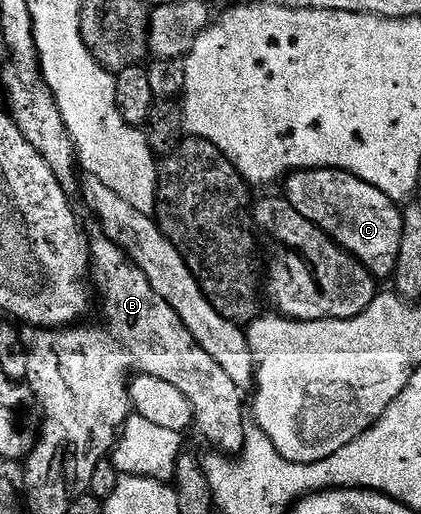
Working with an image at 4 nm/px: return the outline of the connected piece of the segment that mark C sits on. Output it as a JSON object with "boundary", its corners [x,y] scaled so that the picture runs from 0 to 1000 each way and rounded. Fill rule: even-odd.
{"boundary":[[[720,327],[677,344],[675,385],[732,432],[779,455],[817,488],[865,516],[891,541],[933,539],[950,494],[955,405],[912,370],[893,370],[865,346],[805,327]]]}

